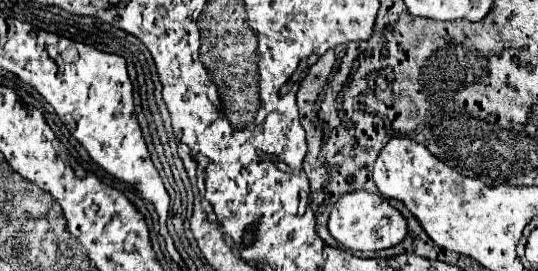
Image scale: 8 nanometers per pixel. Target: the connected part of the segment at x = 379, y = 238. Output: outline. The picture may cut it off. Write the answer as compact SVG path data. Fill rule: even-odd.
M353 191L341 195L339 201L333 205L329 215L329 233L347 249L353 251L379 251L401 243L407 235L407 221L405 217L389 205L383 195L367 193L367 191Z

